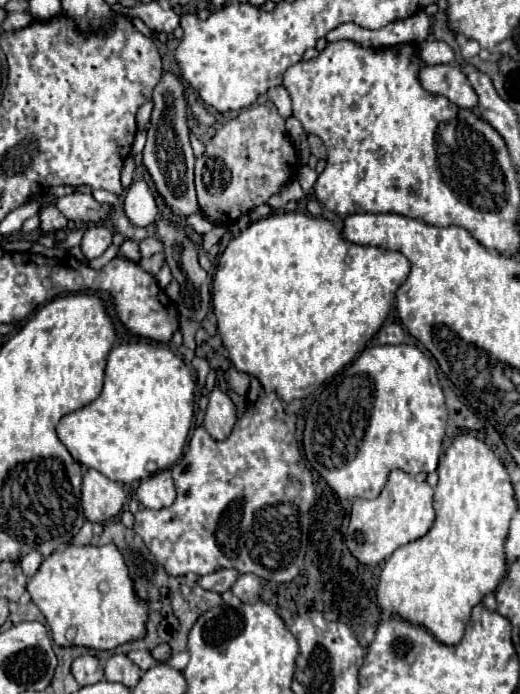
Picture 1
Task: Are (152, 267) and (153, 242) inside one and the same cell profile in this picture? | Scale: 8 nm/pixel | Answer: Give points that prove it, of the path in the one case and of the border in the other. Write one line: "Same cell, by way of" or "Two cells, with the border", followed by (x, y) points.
Two cells, with the border (140, 256), (142, 258), (149, 258), (150, 256), (155, 256), (156, 254), (163, 253)

